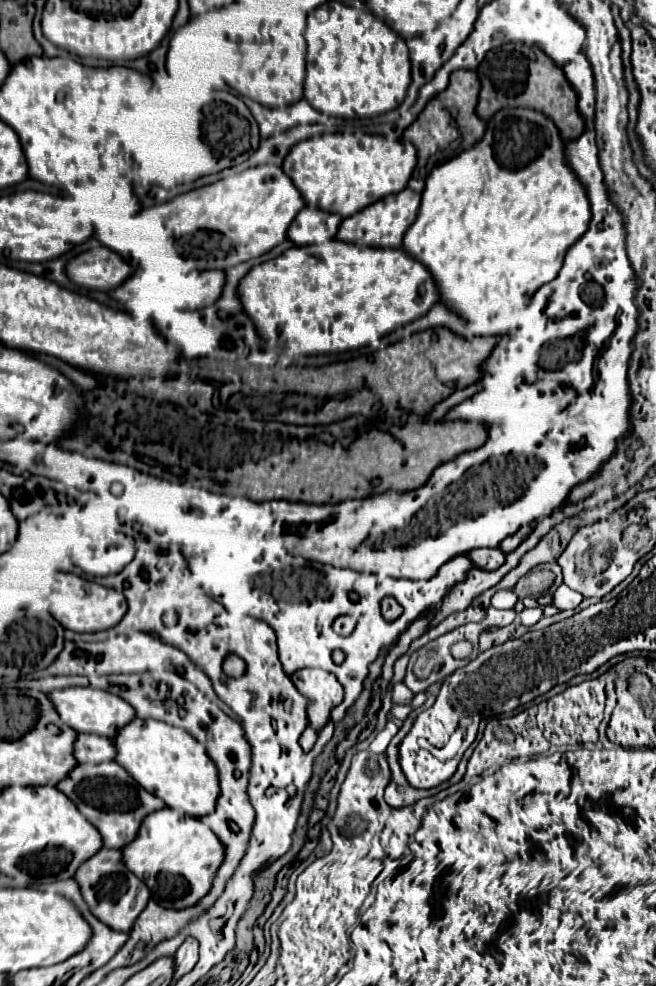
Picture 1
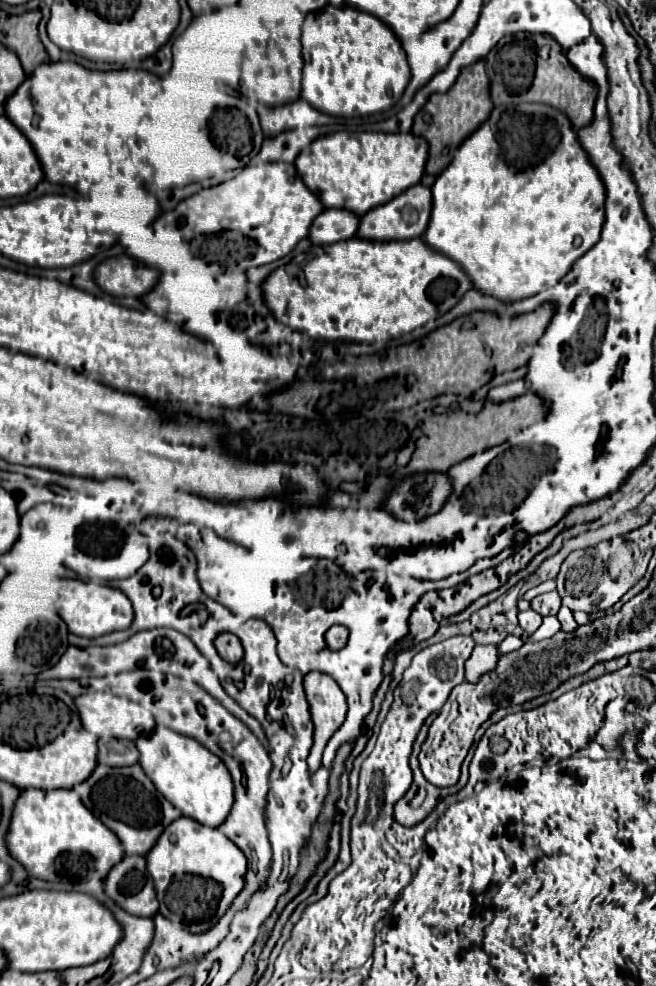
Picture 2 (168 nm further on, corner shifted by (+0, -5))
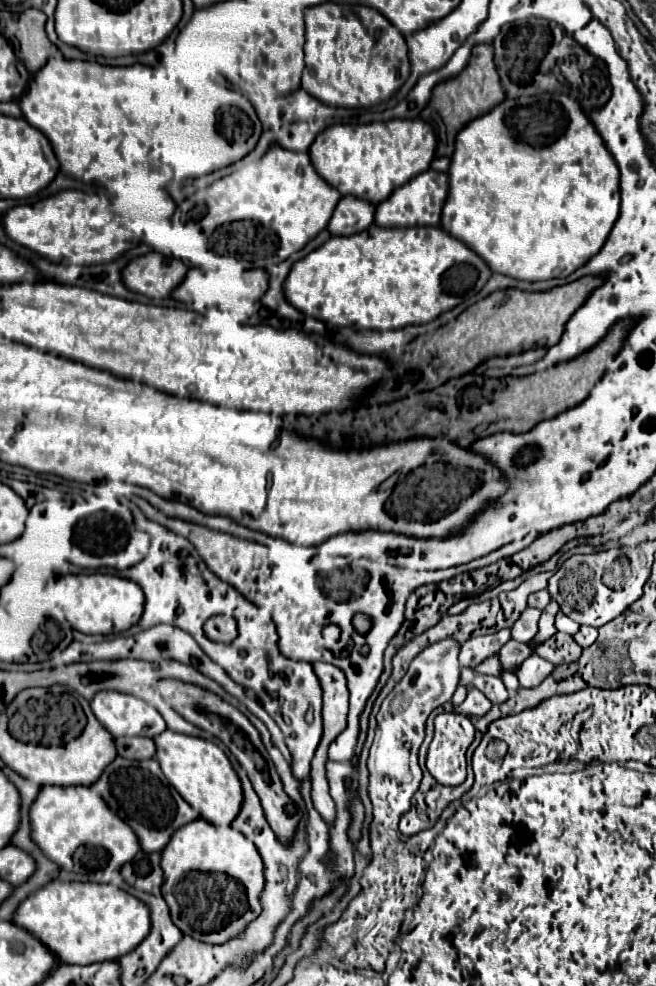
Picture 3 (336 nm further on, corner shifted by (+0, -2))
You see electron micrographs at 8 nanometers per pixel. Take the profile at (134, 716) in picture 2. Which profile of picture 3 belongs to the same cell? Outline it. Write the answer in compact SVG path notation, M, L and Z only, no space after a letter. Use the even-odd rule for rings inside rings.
M115 690L97 692L91 700L91 710L103 728L107 728L113 736L153 738L167 728L161 714L153 706L131 694Z

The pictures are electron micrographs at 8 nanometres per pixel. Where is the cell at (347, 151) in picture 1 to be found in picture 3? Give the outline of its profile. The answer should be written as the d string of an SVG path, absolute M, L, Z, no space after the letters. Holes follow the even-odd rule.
M389 120L363 126L337 124L325 128L315 138L315 144L309 148L309 158L317 174L329 184L337 184L341 194L353 194L369 204L377 204L387 200L387 196L407 180L429 170L435 144L435 132L423 120Z

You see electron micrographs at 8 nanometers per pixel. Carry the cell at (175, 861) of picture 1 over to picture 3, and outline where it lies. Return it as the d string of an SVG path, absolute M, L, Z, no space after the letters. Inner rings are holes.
M197 818L183 828L175 830L169 844L161 852L161 868L165 874L163 882L163 898L171 910L171 920L179 926L179 930L195 940L223 944L229 938L237 936L247 922L251 922L259 912L259 894L263 890L263 862L251 840L247 840L241 832L231 826L213 826L203 818Z

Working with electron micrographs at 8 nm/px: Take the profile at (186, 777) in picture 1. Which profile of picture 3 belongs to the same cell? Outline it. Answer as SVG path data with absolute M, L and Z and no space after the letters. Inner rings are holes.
M163 730L153 740L157 746L155 758L165 778L181 794L181 798L187 804L191 804L199 812L199 816L203 816L203 820L215 826L229 826L231 820L239 814L243 790L239 788L237 772L233 770L225 752L209 740L171 732L171 730ZM239 790L241 790L241 796L239 796Z

